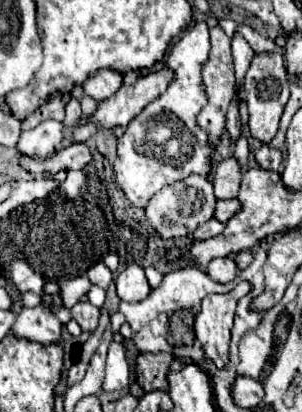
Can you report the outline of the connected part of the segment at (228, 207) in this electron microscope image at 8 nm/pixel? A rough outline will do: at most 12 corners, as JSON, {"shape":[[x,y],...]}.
{"shape":[[217,200],[213,218],[223,224],[239,210],[239,200]]}

